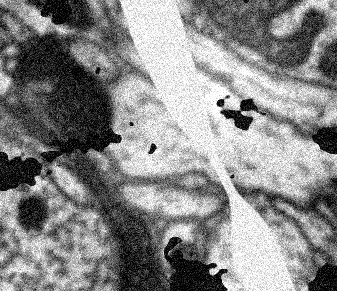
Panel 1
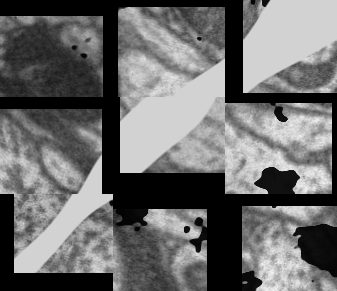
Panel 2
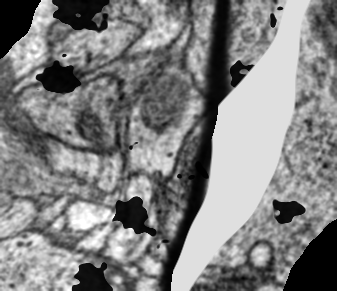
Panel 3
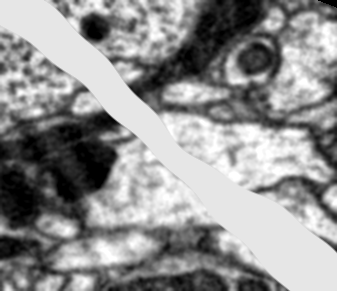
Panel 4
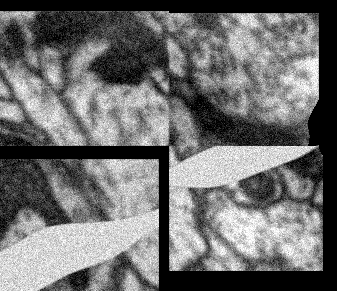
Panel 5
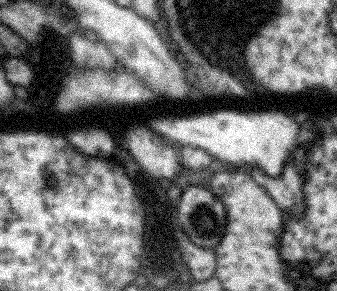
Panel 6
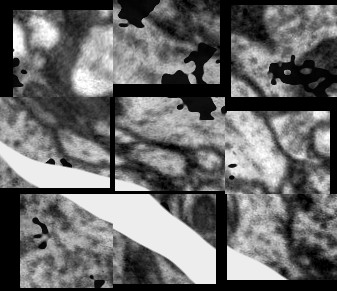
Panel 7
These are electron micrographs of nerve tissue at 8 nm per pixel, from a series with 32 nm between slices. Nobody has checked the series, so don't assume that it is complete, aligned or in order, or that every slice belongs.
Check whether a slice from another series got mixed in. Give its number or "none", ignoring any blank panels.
3

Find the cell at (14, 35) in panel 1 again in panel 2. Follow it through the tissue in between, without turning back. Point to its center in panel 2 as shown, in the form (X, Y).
(1, 23)

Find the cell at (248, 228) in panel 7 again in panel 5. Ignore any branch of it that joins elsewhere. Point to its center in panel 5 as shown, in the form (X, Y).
(289, 233)

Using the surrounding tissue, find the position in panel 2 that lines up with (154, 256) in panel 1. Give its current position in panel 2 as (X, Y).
(165, 270)

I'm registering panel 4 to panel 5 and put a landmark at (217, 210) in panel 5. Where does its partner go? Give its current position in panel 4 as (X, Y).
(266, 105)

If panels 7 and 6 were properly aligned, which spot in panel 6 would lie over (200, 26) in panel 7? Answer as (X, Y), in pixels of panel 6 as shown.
(196, 80)

